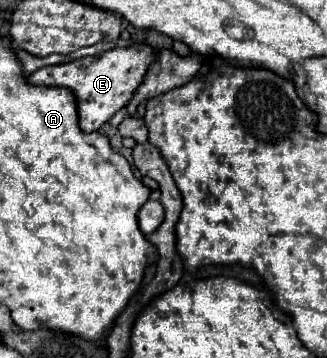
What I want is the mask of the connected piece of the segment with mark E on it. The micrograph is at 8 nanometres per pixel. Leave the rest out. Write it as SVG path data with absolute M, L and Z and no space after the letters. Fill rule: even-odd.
M132 44L132 46L108 50L100 56L86 56L74 62L40 68L34 74L30 74L26 82L32 86L68 88L76 98L80 130L96 132L102 124L106 124L112 118L114 112L118 112L130 102L132 94L142 84L142 78L152 60L154 60L154 48L150 48L148 44Z

